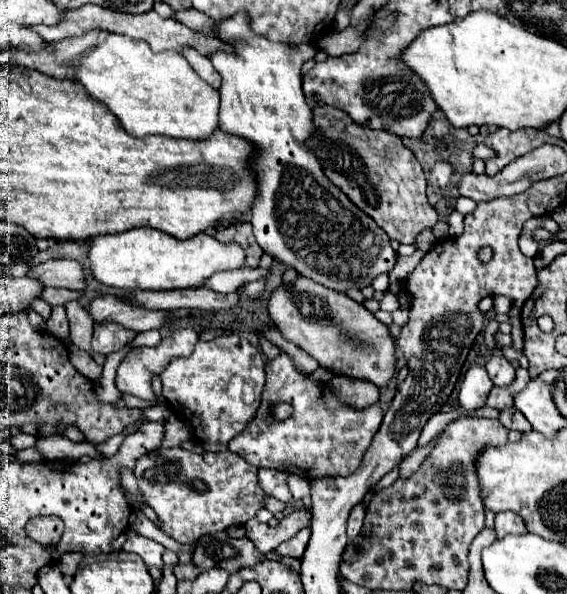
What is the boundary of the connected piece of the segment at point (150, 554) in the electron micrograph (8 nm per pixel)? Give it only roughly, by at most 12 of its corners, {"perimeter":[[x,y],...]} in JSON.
{"perimeter":[[128,530],[124,550],[163,570],[164,546]]}

